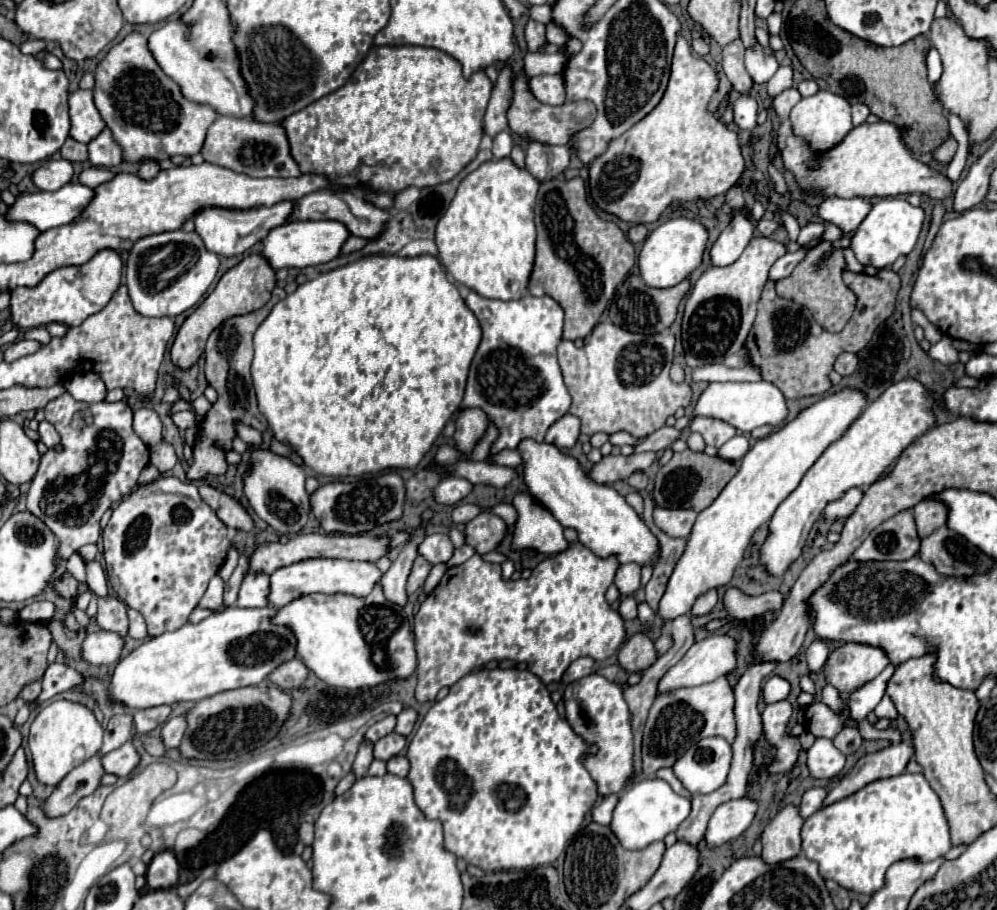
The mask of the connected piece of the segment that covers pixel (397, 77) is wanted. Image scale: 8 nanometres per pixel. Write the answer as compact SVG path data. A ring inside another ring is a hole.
M404 45L404 47L372 47L368 51L368 55L364 57L364 61L356 67L352 77L342 87L338 87L336 91L332 91L332 93L324 95L322 99L310 103L302 111L286 117L284 127L286 127L286 133L288 133L292 157L298 163L302 173L320 173L320 175L326 175L328 179L332 179L336 183L342 183L346 187L356 187L360 183L366 183L372 191L378 191L378 193L402 191L406 187L430 187L430 185L450 181L454 175L458 175L476 157L480 139L484 135L482 119L484 119L484 113L486 113L490 91L492 91L492 83L490 83L488 75L482 69L472 73L470 79L464 79L460 63L454 57L450 57L448 53L444 53L444 51L430 49L430 47L412 47L412 45Z

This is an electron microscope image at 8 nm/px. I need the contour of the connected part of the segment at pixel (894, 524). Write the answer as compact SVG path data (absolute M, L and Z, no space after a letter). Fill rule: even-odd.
M900 511L878 525L854 551L858 561L904 561L920 553L920 537L910 511Z

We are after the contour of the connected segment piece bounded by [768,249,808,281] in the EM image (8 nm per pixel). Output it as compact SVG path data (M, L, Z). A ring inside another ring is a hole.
M798 249L796 253L786 253L784 257L780 257L780 259L772 265L768 279L770 279L770 281L780 281L780 279L788 277L788 275L792 273L792 269L804 259L806 253L808 253L808 249Z

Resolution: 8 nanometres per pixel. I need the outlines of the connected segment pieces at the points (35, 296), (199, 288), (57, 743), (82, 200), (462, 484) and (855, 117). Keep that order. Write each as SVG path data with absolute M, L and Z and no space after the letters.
M104 249L88 263L78 267L60 267L48 273L36 287L18 287L12 291L12 323L22 329L48 325L52 321L76 327L90 315L102 311L122 281L122 259L116 251Z
M178 229L144 237L132 247L126 265L126 285L132 305L146 317L176 317L192 309L204 297L216 277L218 265L218 255L206 251L196 231L186 233Z
M58 699L46 705L34 719L28 737L38 781L52 787L58 785L74 767L82 765L100 751L102 735L104 735L102 725L96 721L94 713L86 705L68 699Z
M66 183L58 191L22 193L8 211L8 219L34 223L40 231L72 223L94 199L94 189L82 183Z
M444 477L436 491L434 497L438 503L446 503L446 505L456 505L458 501L462 501L468 493L472 491L472 483L460 477Z
M864 103L852 105L852 123L854 123L854 125L862 125L868 115L870 115L870 109L868 109Z

